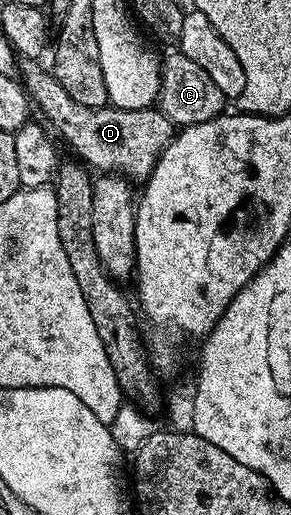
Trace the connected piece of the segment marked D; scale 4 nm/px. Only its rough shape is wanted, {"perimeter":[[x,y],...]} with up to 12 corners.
{"perimeter":[[55,72],[19,76],[73,154],[101,174],[147,181],[172,142],[159,107],[82,107]]}

